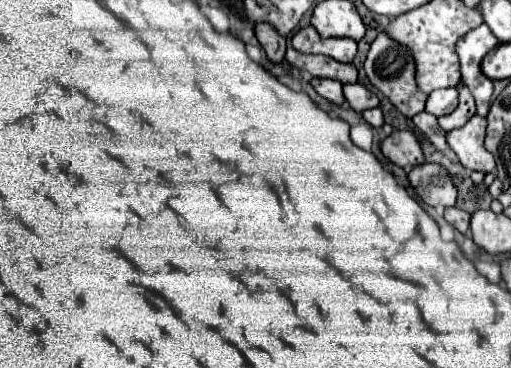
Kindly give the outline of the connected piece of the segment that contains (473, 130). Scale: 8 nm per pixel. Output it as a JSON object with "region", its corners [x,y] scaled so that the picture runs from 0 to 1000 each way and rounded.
{"region":[[[928,313],[908,345],[873,361],[873,383],[912,459],[963,470],[967,427],[947,399],[947,351],[951,351],[951,323]]]}

